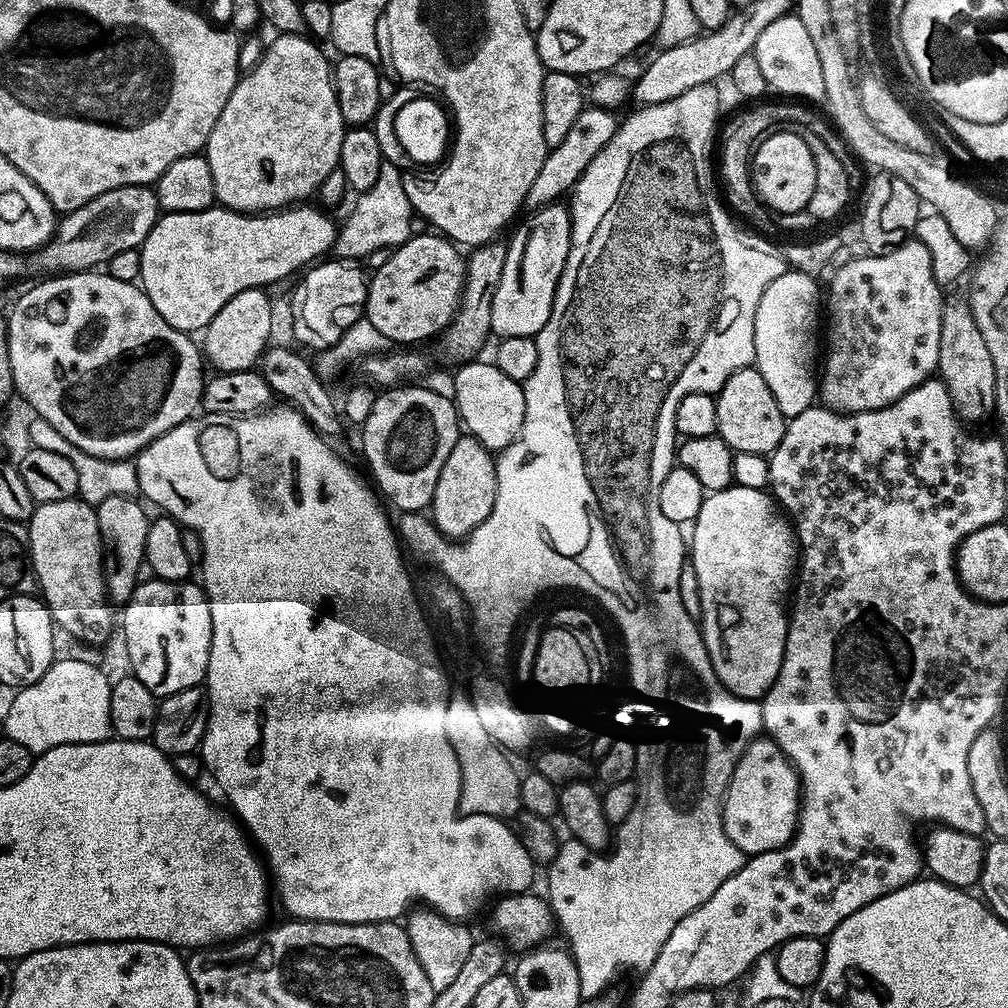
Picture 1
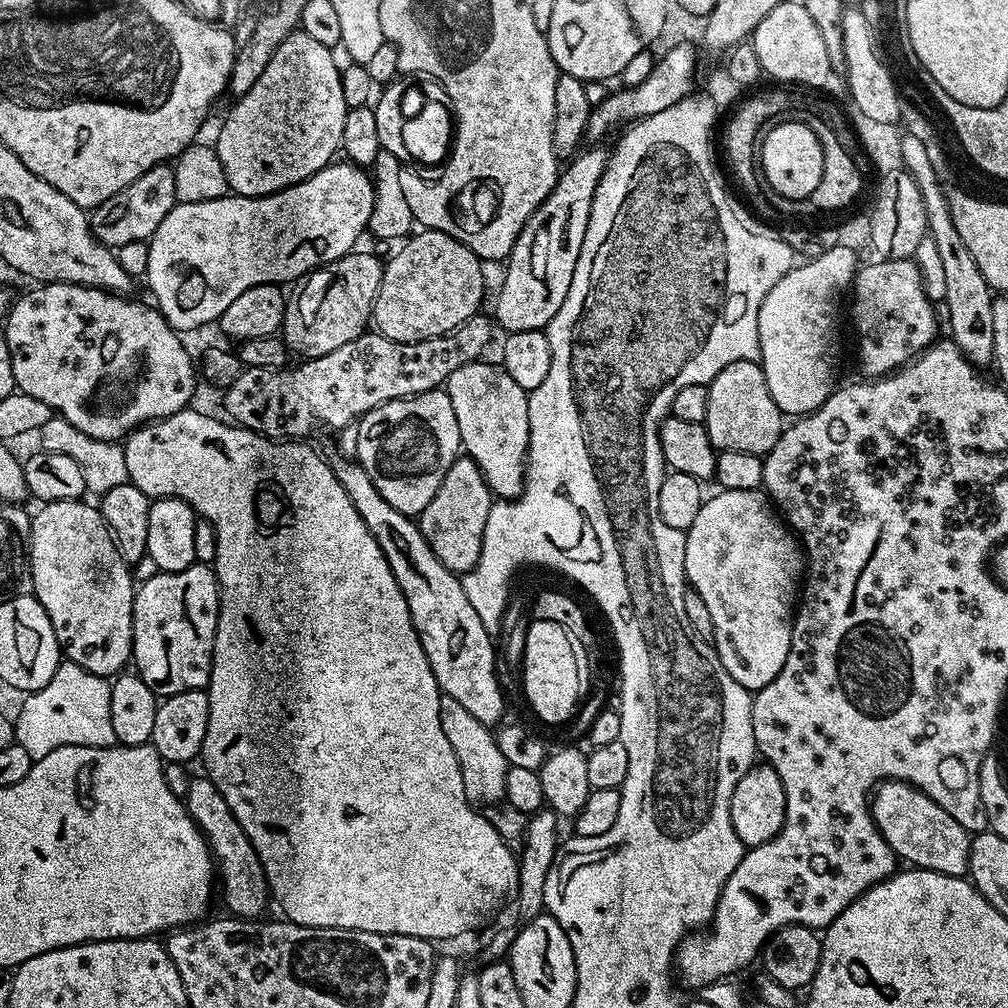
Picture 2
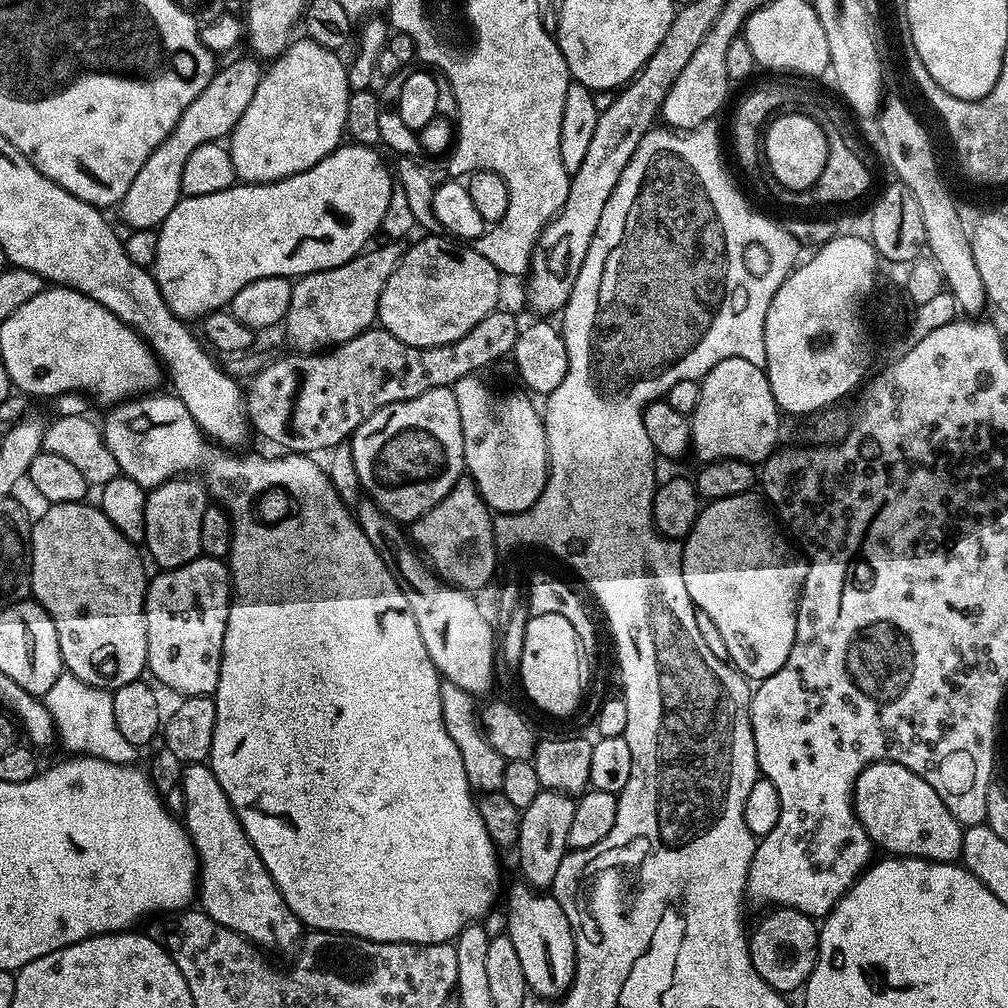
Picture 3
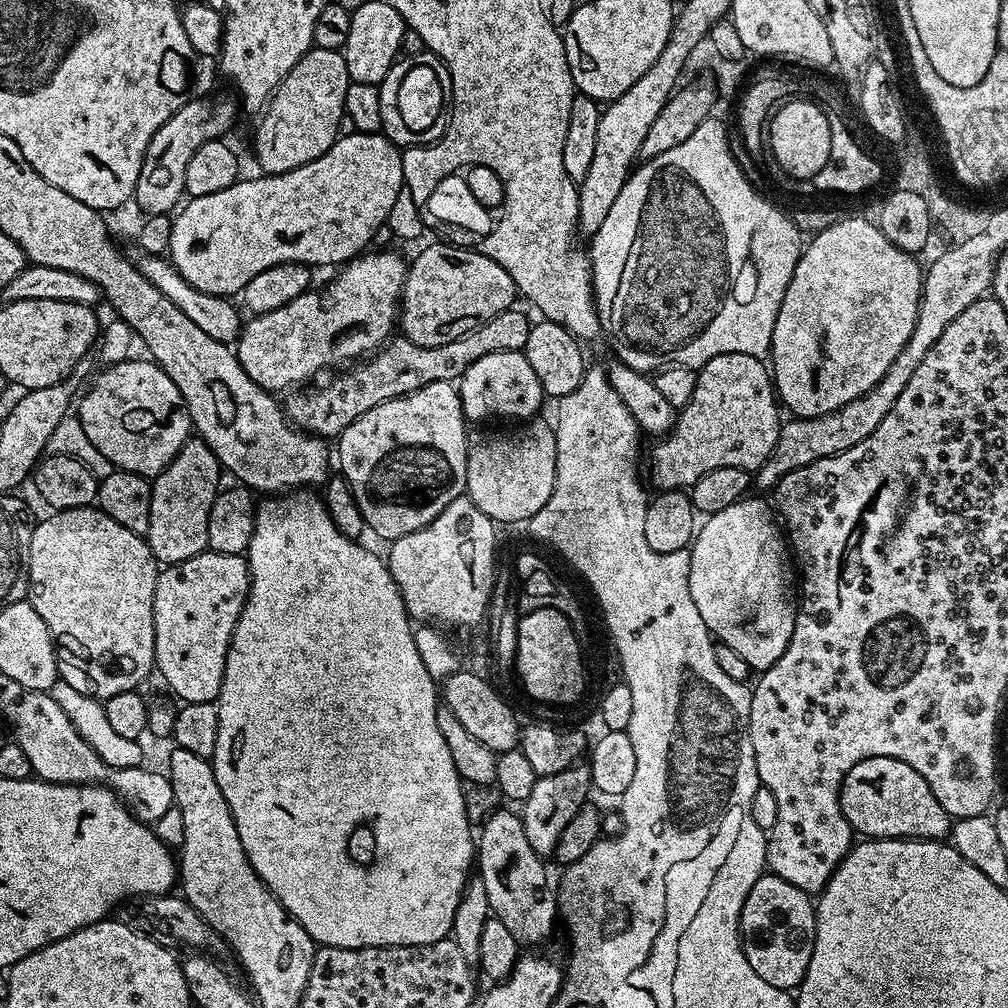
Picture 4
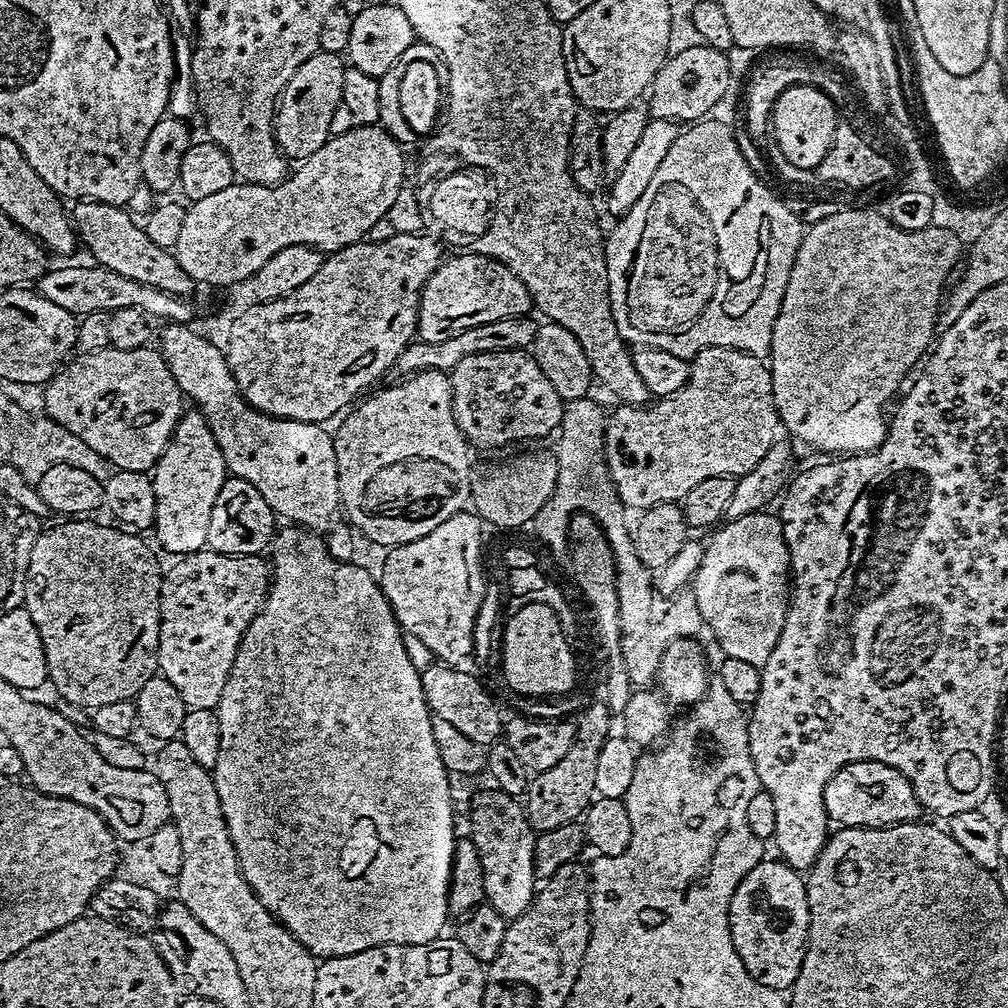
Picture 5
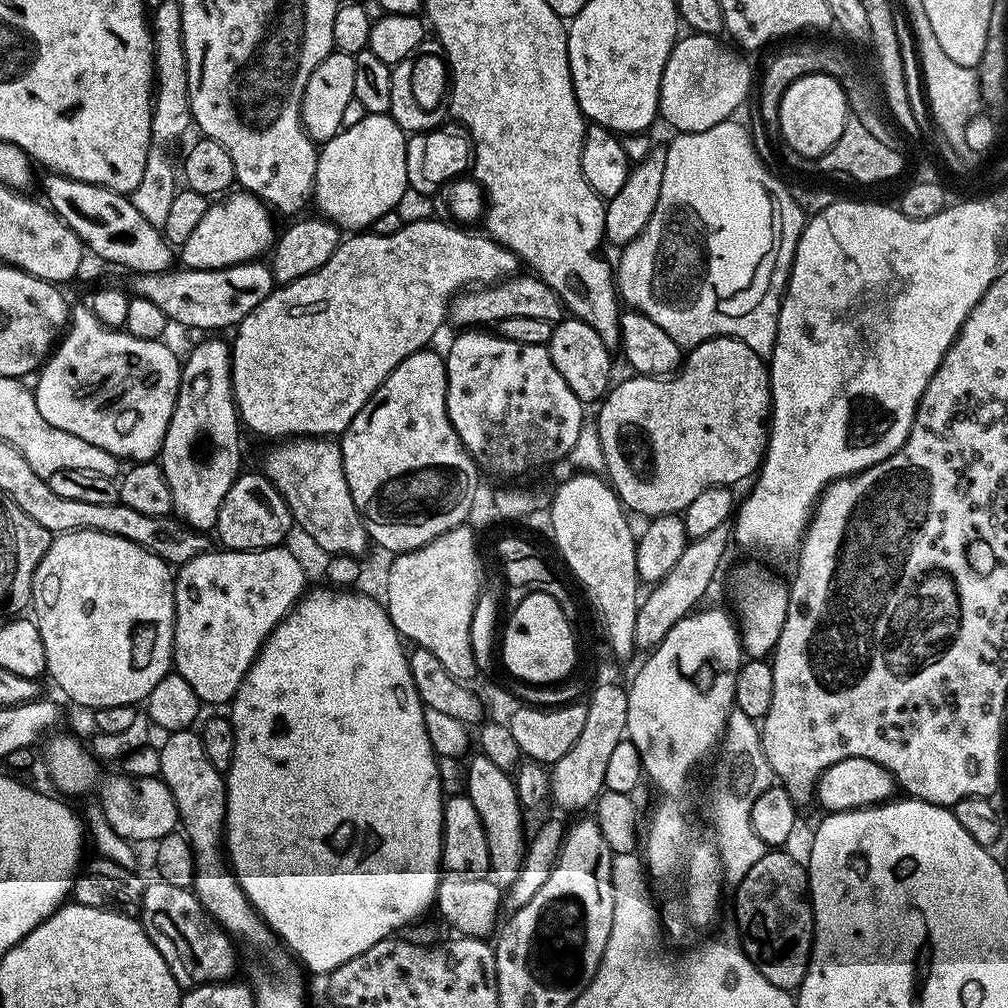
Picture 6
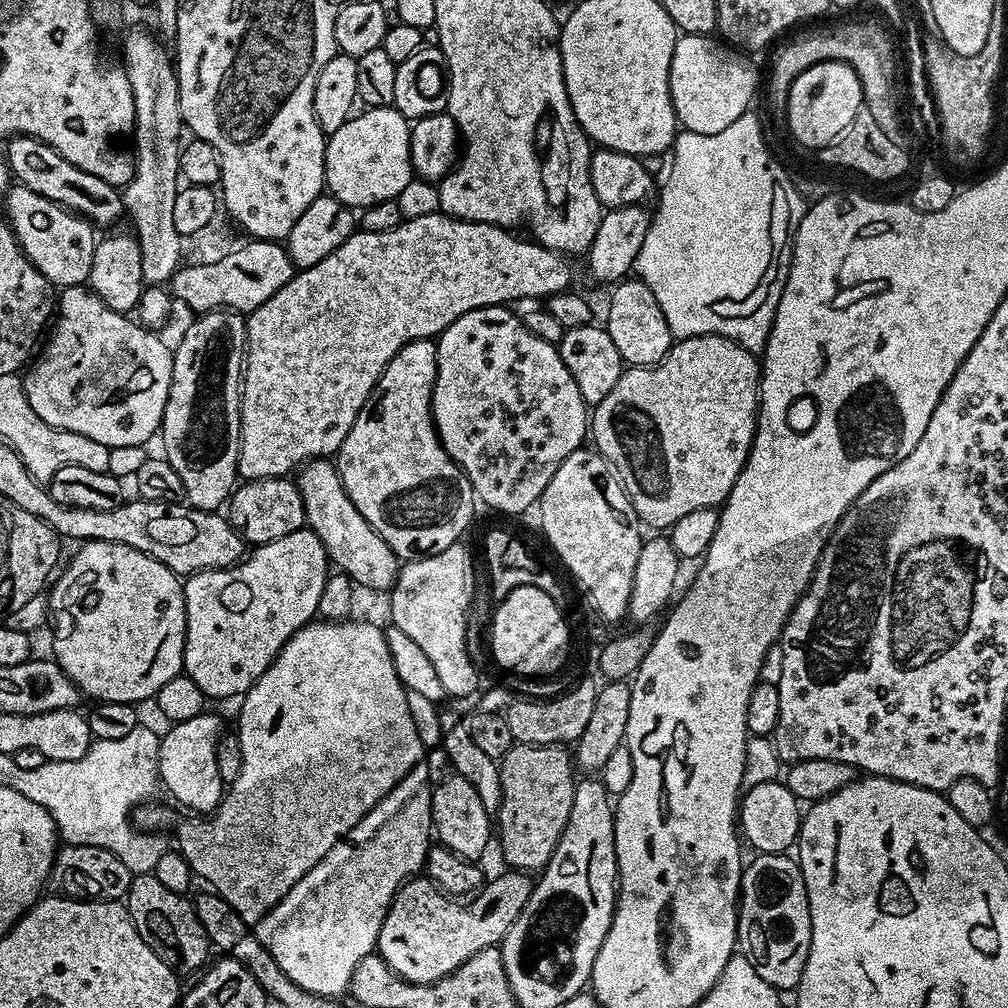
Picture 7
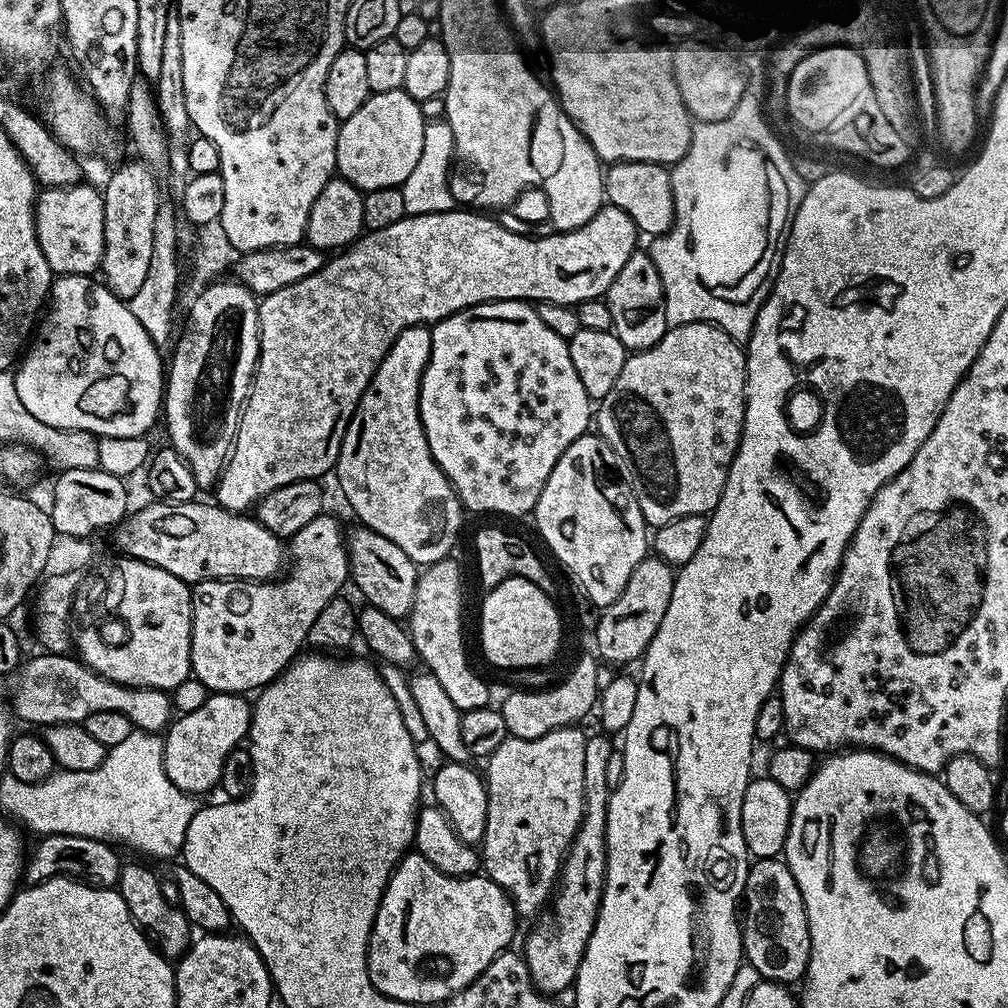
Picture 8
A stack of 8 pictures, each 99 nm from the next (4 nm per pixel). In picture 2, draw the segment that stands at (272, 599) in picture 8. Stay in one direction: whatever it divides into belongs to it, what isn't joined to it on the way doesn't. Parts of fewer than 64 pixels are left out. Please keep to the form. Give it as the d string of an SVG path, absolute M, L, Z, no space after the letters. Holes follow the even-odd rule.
M191 564L181 572L157 571L144 585L136 588L132 603L132 659L135 671L157 697L173 696L195 688L207 689L212 673L212 651L220 613L220 583L209 565Z

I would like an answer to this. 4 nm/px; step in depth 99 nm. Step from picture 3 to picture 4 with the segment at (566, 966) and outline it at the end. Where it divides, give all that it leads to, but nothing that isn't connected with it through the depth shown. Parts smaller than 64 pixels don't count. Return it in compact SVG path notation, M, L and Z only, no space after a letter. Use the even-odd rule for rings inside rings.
M504 811L493 812L479 829L478 878L486 886L492 916L505 924L521 945L540 944L558 921L558 896L553 885L548 885L545 861L530 846L521 817Z

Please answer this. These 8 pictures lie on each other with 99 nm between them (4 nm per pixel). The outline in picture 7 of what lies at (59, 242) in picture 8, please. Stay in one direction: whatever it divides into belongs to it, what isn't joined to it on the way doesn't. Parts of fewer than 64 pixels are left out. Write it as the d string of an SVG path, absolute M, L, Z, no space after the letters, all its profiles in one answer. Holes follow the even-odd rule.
M13 183L6 195L3 215L28 261L57 289L87 285L98 243L98 236L92 233L93 225L83 216L69 212L42 194L34 194L34 190L21 184Z

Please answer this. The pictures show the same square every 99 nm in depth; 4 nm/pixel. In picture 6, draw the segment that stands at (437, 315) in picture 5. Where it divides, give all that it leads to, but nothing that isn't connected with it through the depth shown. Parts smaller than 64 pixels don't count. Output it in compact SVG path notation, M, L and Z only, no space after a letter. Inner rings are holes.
M517 274L508 279L475 290L465 290L452 297L447 319L457 324L457 329L468 330L473 326L496 326L506 318L546 318L553 322L565 319L564 303L535 274Z

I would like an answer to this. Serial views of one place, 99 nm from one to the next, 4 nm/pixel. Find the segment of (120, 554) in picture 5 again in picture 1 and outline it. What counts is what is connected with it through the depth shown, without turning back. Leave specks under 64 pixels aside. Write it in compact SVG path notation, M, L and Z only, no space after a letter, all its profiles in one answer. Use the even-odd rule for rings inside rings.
M79 498L37 504L26 527L30 538L32 565L36 571L38 592L44 603L48 605L53 625L59 631L61 628L62 631L69 632L74 639L81 640L84 644L106 643L112 636L112 611L114 608L111 603L106 602L106 577L104 574L106 548L102 543L95 507Z

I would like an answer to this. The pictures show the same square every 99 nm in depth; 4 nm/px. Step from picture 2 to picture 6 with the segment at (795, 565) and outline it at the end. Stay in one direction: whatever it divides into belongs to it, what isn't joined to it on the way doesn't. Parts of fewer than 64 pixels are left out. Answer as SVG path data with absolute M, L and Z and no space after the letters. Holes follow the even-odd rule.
M744 564L732 576L732 604L743 651L752 658L767 657L776 647L786 622L788 584L752 564Z

